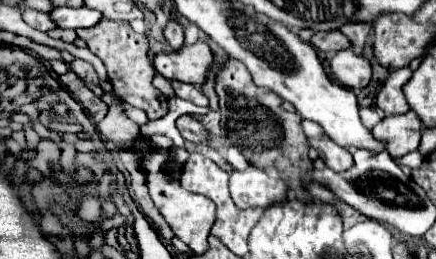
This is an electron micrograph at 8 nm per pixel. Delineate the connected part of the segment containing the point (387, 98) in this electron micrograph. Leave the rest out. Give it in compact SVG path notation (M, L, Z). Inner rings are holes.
M400 68L400 70L394 70L384 86L380 88L378 96L376 96L376 104L378 108L382 108L386 112L386 116L390 114L404 114L410 110L404 94L402 94L402 84L412 76L412 70L410 68Z

